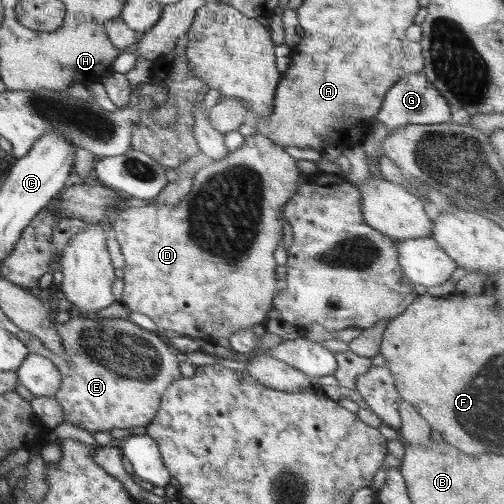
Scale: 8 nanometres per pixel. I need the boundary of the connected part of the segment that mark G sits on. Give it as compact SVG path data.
M423 71L401 78L385 95L380 110L375 114L378 122L386 126L389 134L399 128L411 124L438 124L451 120L451 106L448 101L436 91L436 87L429 82Z

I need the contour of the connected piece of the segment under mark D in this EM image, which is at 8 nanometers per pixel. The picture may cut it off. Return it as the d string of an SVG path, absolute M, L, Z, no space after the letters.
M256 132L247 137L243 145L240 145L234 152L228 153L226 157L215 161L205 161L203 166L192 175L191 191L178 204L122 207L112 218L114 235L121 246L121 253L125 260L124 268L118 272L124 282L124 288L122 296L117 301L126 304L131 311L149 316L158 326L159 331L173 330L179 335L186 335L207 344L219 338L231 337L242 329L251 329L252 326L258 326L258 324L265 325L268 320L267 312L273 309L274 298L280 292L276 286L278 279L274 272L278 264L273 257L274 250L278 248L278 242L283 238L283 225L278 215L282 212L286 201L297 192L299 176L300 171L296 165L296 159L288 155L284 147Z

